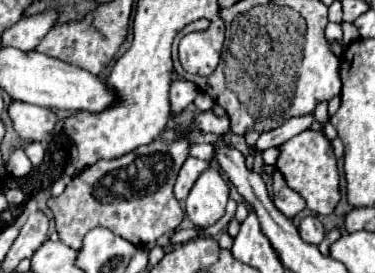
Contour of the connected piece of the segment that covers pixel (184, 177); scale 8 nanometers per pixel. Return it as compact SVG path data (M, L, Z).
M191 156L183 162L183 166L181 166L181 170L179 170L179 176L177 176L177 182L175 182L175 190L173 190L177 200L185 200L185 198L187 198L189 190L193 188L195 180L199 178L199 174L201 174L205 168L209 168L209 162L197 160L197 158L191 158Z

